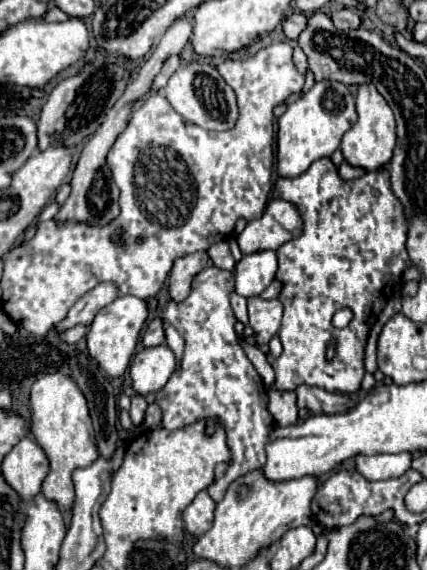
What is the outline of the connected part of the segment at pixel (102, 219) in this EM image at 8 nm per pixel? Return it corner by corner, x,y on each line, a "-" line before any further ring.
179,19
175,21
167,33
163,35
161,43
155,47
151,59
141,67
139,75
135,81
131,81
123,93
123,97
113,105
113,109
107,113
105,121
101,123
101,127
95,131
95,135
87,141
87,145
83,147
81,151
81,157
79,157
79,163
73,171
73,179
71,179
71,195
69,199
61,205
61,209
57,211
57,215
53,217
57,223
67,223
67,221
73,221
73,223
87,223
87,225
93,225
93,227
105,227
109,225
117,215
119,215
119,189
117,185
113,183
113,177
111,177
111,171
107,167
107,151
111,149
111,145
115,143
115,139
119,137
119,133
127,127
129,123
129,115
131,115
131,107
133,103
143,97
145,93
151,91
151,83
155,79
155,75
161,71
161,65
165,63
165,59
173,53
179,53
187,39
191,37
191,23
187,19

